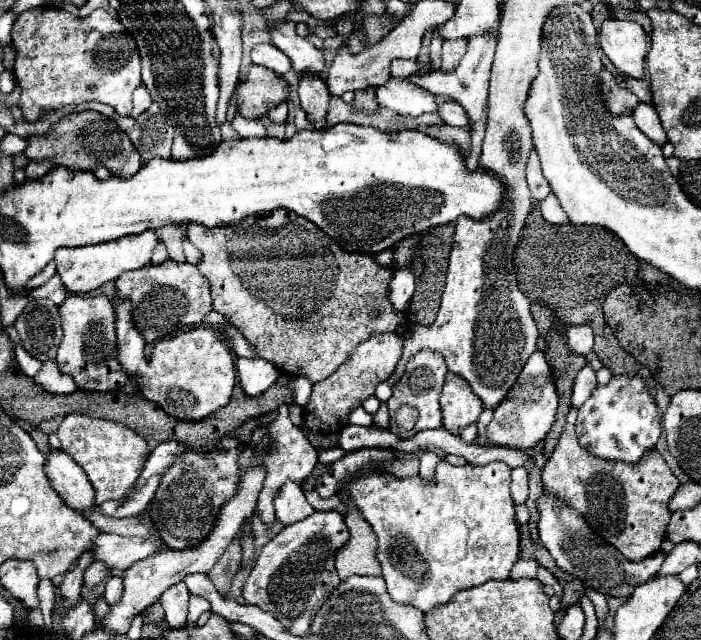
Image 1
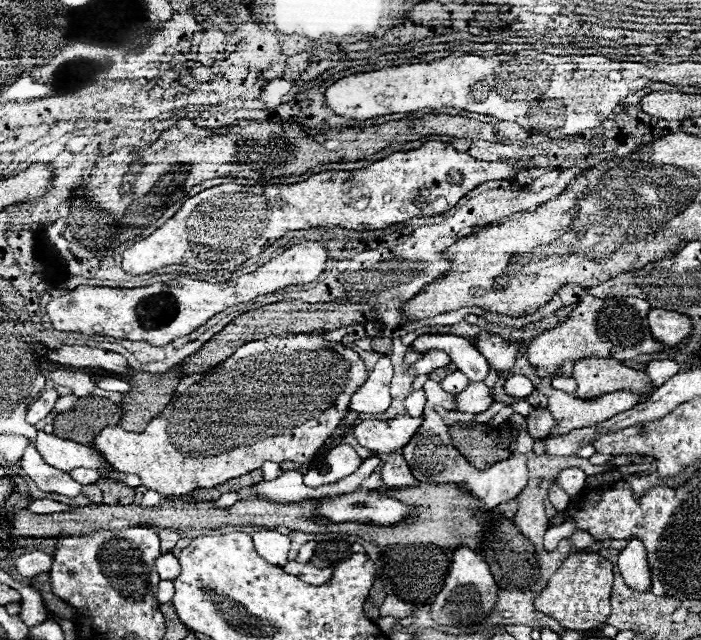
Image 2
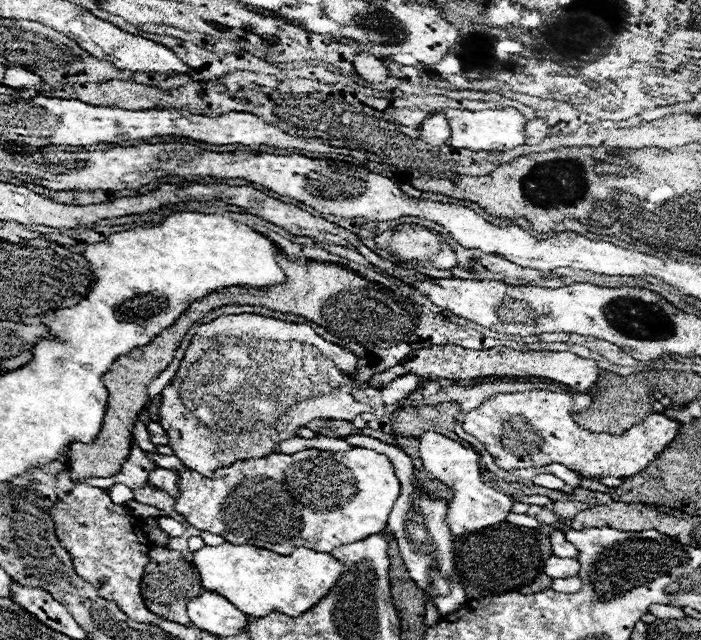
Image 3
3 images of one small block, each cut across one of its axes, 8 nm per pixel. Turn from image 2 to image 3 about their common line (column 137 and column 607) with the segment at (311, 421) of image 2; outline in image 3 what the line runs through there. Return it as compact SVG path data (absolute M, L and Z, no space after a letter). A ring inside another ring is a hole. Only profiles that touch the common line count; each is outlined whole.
M542 390L494 394L464 416L464 430L494 456L498 468L518 470L552 462L580 470L586 478L626 478L644 470L676 436L680 424L664 414L652 414L624 434L590 432L572 420L572 400L542 398Z

